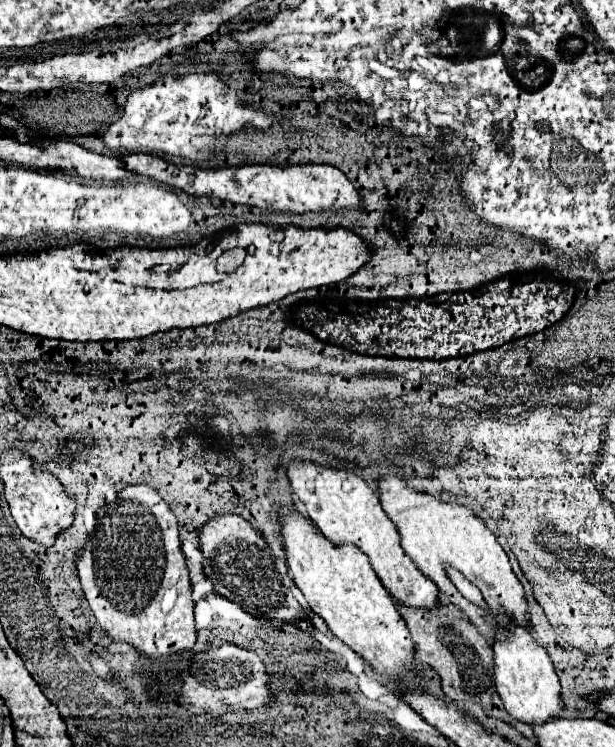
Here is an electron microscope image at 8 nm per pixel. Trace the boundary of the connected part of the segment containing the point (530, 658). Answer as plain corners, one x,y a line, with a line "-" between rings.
510,625
508,629
498,629
492,639
494,651
494,679
498,695
504,701
506,711
516,717
518,721
534,721
536,725
554,719
562,709
560,697
560,681
554,671
554,663
546,649
532,637
532,633
524,627

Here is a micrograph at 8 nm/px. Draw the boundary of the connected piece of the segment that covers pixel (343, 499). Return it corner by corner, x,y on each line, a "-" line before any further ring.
294,459
286,467
286,475
294,493
300,497
306,515
318,525
318,529
334,543
354,543
370,559
370,565
376,571
378,579
396,601
410,607
428,609
438,605
438,587
428,577
424,577
418,565
404,553
404,549
400,547
398,529
384,513
378,495
360,475
302,459

